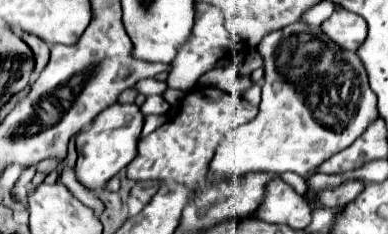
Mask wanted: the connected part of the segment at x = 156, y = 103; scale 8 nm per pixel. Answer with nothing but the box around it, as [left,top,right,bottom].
[141,95,169,115]

